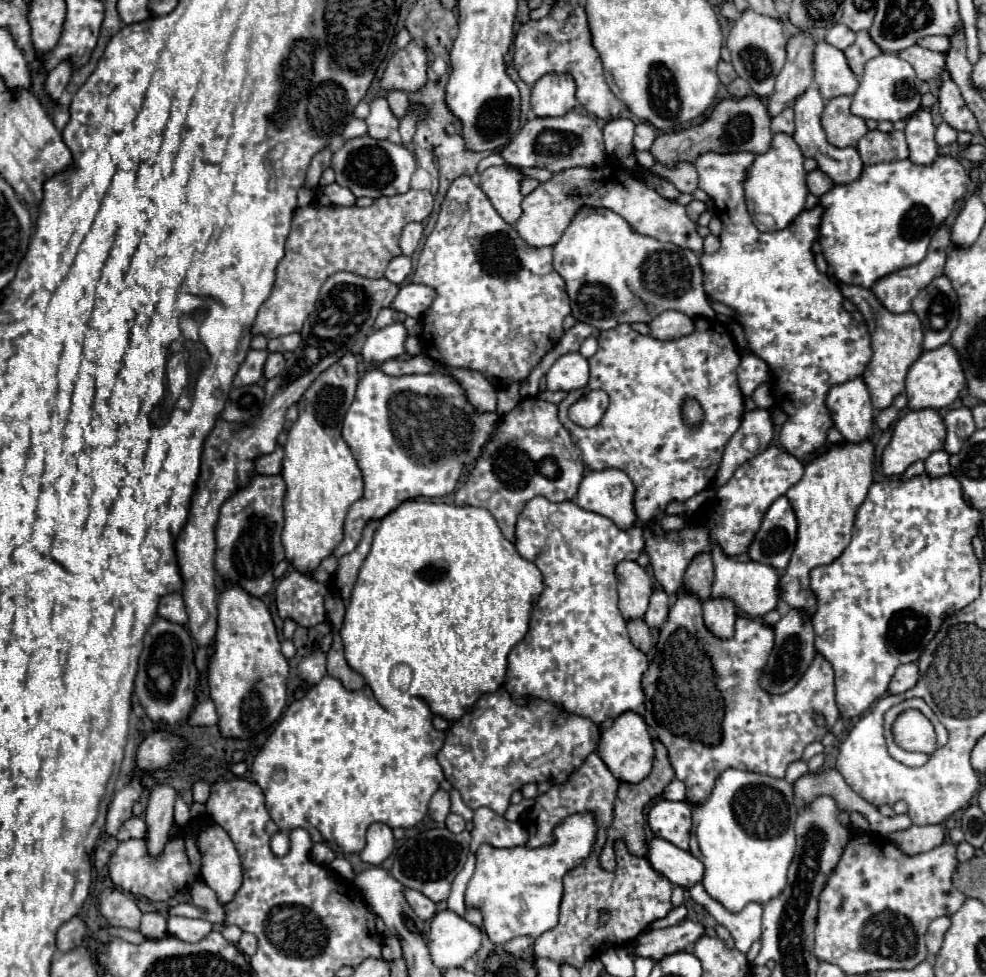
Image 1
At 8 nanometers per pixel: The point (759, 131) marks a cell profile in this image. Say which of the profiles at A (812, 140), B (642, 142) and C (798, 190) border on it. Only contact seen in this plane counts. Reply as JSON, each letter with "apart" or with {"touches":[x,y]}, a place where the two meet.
{"A":"apart","B":{"touches":[653,142]},"C":{"touches":[769,147]}}

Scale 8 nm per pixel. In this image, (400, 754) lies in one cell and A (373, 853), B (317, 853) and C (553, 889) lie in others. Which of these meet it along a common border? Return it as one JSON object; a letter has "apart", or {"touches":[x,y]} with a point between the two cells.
{"A":{"touches":[367,829]},"B":{"touches":[327,844]},"C":"apart"}

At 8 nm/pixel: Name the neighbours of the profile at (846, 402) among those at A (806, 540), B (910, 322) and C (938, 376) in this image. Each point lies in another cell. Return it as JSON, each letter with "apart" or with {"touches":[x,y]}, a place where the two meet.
{"A":{"touches":[859,442]},"B":{"touches":[868,393]},"C":"apart"}

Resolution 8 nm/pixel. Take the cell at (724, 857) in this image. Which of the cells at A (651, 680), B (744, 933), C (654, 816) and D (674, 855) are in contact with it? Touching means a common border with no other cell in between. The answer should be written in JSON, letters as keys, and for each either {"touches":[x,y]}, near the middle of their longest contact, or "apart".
{"A":{"touches":[740,769]},"B":{"touches":[725,906]},"C":{"touches":[691,819]},"D":{"touches":[700,861]}}

